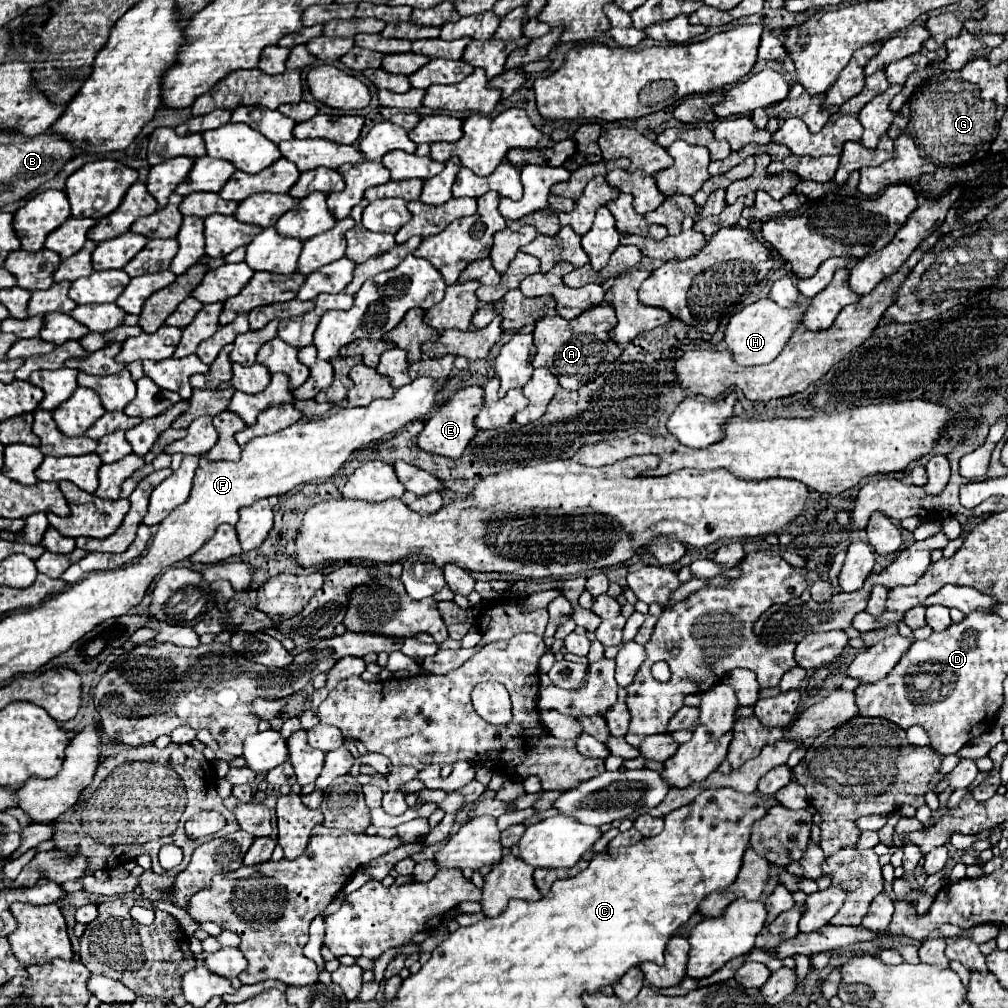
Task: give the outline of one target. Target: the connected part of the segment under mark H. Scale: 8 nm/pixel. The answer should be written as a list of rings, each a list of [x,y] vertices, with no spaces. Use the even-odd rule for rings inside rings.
[[[802,297],[802,305],[798,305],[796,311],[784,311],[772,299],[760,299],[752,305],[746,305],[742,311],[730,317],[728,327],[724,331],[724,343],[738,365],[746,365],[746,367],[766,365],[780,355],[782,347],[788,343],[790,335],[796,331],[804,311],[806,311],[804,297]]]

